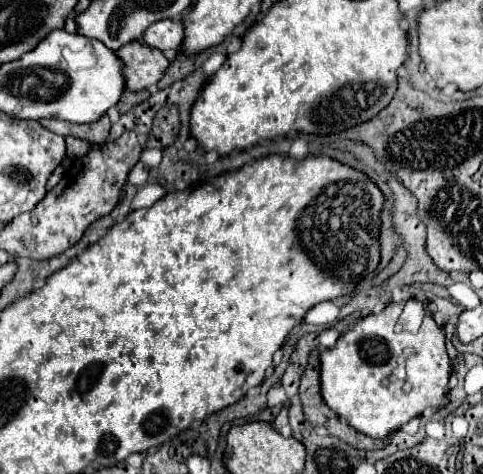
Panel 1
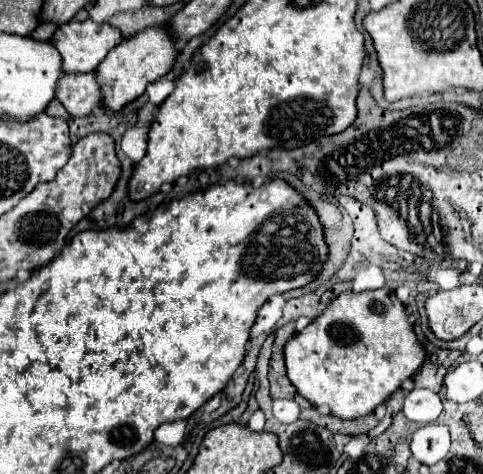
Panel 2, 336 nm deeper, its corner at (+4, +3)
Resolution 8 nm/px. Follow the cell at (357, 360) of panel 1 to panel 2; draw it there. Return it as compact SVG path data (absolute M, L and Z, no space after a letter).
M387 287L363 291L363 293L341 293L331 305L313 319L303 331L295 333L285 343L285 365L287 377L309 403L321 407L327 405L331 415L339 419L357 419L375 411L375 407L389 399L405 379L409 379L425 361L425 349L413 333L413 325L405 313L405 307Z

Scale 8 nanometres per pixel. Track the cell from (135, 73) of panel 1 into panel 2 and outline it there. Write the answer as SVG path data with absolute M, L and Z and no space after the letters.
M69 73L57 81L55 97L71 117L85 117L101 105L95 73Z

